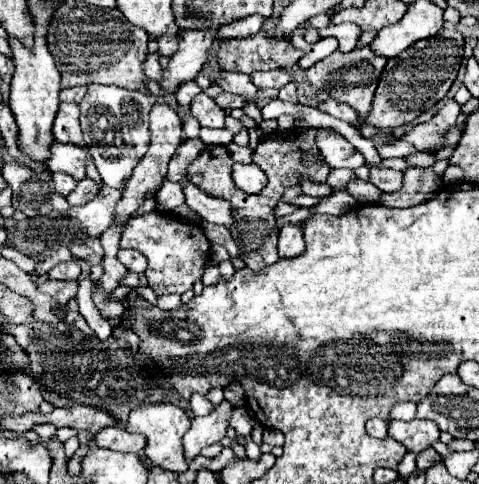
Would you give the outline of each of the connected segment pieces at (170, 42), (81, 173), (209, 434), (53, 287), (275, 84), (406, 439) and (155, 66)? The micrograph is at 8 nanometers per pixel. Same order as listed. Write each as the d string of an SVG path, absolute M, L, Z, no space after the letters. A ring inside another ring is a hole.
M170 36L170 38L156 38L156 42L158 42L158 46L160 46L160 54L162 56L172 56L172 52L176 52L176 36Z
M54 140L50 146L50 152L52 152L52 156L46 162L50 172L66 172L66 174L74 176L76 180L82 180L86 176L86 170L84 170L86 154L80 146L60 144Z
M224 400L222 404L216 406L216 410L204 418L194 418L190 430L182 438L184 446L184 456L188 462L192 462L202 448L220 442L226 436L228 420L230 420L232 406Z
M46 280L38 286L40 292L54 296L60 306L64 306L70 298L76 296L76 288L78 288L78 282L62 282L62 280Z
M268 70L268 72L256 72L250 76L252 82L258 88L282 88L290 82L290 74L282 70Z
M414 418L410 422L390 420L388 436L404 444L410 452L418 454L440 440L440 428L432 420L420 420L420 418Z
M150 54L144 64L142 64L142 70L148 78L156 80L156 76L160 76L160 62L158 62L158 54Z

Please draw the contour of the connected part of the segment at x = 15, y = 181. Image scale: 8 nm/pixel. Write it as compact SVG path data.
M4 156L2 176L14 192L12 206L30 218L52 210L66 212L70 208L68 200L54 192L50 172L38 174L28 166L18 164L12 156Z

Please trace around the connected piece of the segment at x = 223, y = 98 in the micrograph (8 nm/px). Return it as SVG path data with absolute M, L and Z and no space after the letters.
M220 92L214 100L216 100L216 104L218 104L220 108L224 108L224 110L228 110L228 108L242 108L242 106L246 104L246 100L240 100L240 96L232 96L232 94L228 94L228 92Z

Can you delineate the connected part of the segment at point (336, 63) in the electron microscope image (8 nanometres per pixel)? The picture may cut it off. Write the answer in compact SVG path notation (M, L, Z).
M368 44L368 46L354 48L352 52L336 50L328 58L306 68L306 78L312 88L324 90L324 92L328 92L328 96L338 98L340 102L344 102L348 106L370 106L384 64L386 64L386 58L378 56Z

